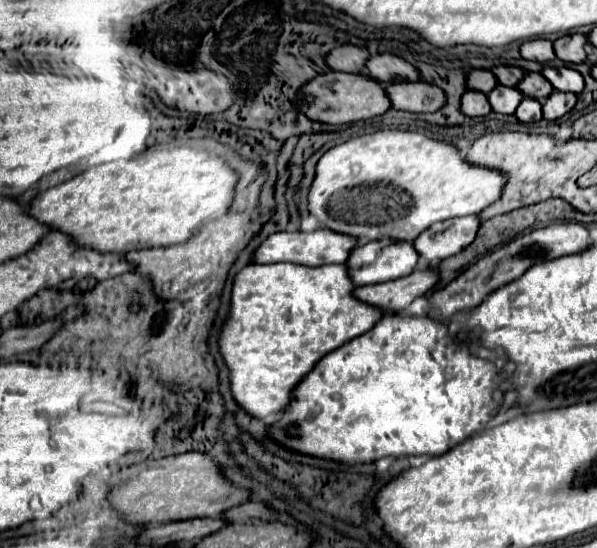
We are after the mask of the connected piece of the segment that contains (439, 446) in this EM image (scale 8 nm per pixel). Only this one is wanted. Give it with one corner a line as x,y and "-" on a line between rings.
383,316
369,332
353,338
351,342
347,342
345,346
329,352
325,358
321,358
321,362
317,362
317,366
305,376
301,378
301,382
293,388
291,392
291,402
289,406
285,406
283,416
273,422
267,428
267,436
277,442
279,446
285,446
291,452
299,452
305,456
313,456
313,458
325,458
325,460
335,460
339,464
345,466
355,466
355,464
369,464
375,462
379,458
385,456
421,456
421,454
429,454
429,456
439,456
445,454
449,448
461,444
465,438
473,436
477,430
485,428
487,422
497,414
499,404
493,402
493,392
497,390
497,386
501,384
499,372
495,368
493,362
489,360
481,360
469,354
467,346
457,346
455,338
449,336
447,326
441,322
435,322
429,316
409,316
409,318
399,318
399,316

